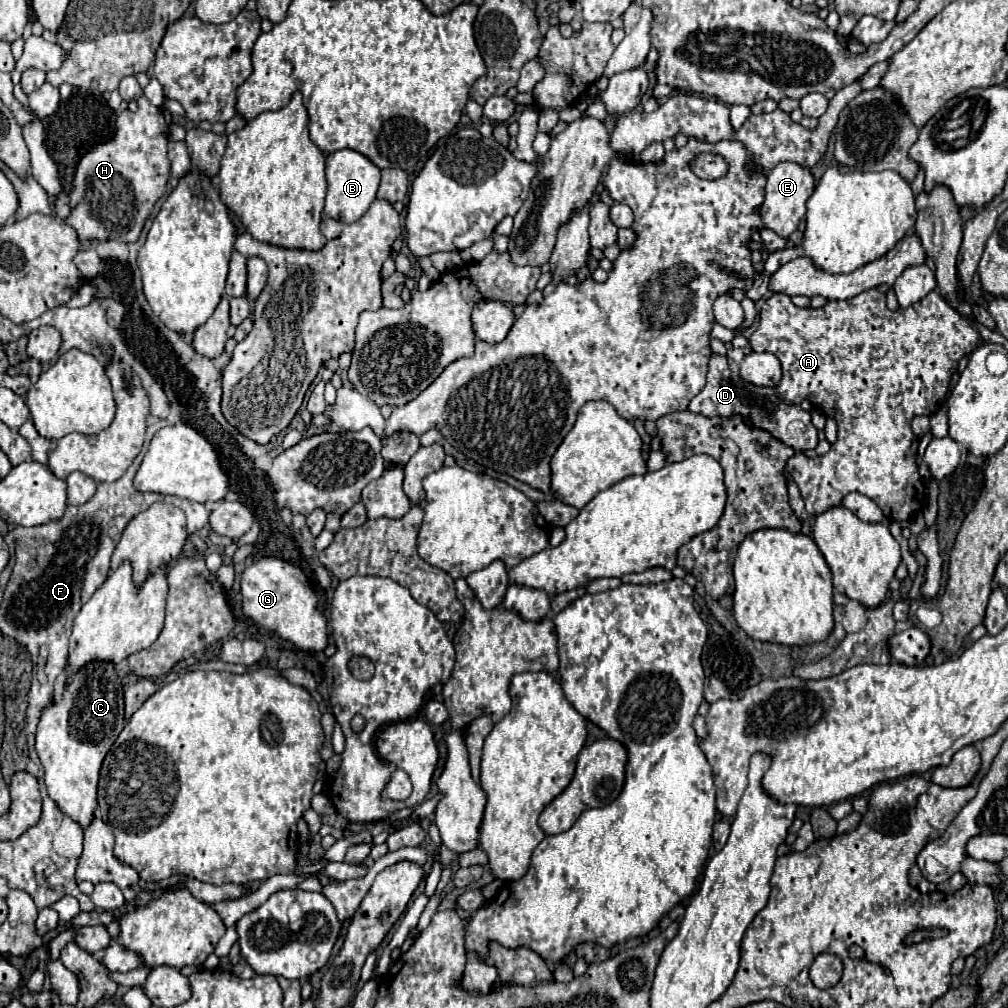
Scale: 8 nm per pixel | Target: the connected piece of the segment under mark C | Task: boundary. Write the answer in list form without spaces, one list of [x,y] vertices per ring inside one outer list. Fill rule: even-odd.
[[[113,662],[85,664],[67,680],[61,698],[41,710],[35,748],[45,770],[49,798],[81,826],[87,826],[93,818],[99,768],[123,726],[123,680],[115,672]]]

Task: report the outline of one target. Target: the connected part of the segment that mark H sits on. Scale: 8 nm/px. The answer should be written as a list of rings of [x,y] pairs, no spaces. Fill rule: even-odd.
[[[145,96],[139,98],[139,110],[137,112],[121,112],[115,120],[115,134],[109,142],[99,144],[91,148],[79,162],[75,180],[73,180],[73,192],[69,194],[69,206],[71,216],[67,218],[67,224],[73,226],[79,232],[81,240],[119,240],[119,242],[137,242],[143,224],[147,216],[151,214],[155,202],[165,194],[165,186],[171,172],[171,162],[168,158],[169,127],[161,108],[153,106]]]

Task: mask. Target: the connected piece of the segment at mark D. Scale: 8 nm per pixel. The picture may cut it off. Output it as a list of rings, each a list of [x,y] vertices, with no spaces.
[[[713,354],[709,358],[709,372],[707,372],[707,384],[705,388],[691,400],[689,410],[695,414],[703,414],[707,418],[719,416],[719,418],[731,418],[731,416],[741,416],[747,424],[753,428],[769,432],[773,438],[781,440],[785,446],[803,452],[809,448],[817,446],[817,428],[811,424],[811,414],[805,412],[797,404],[787,404],[779,400],[779,394],[775,388],[769,386],[755,386],[745,382],[735,374],[735,370],[729,366],[725,356]]]

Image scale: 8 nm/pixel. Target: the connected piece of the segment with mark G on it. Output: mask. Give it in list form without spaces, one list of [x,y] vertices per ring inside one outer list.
[[[263,556],[261,560],[247,566],[241,574],[241,594],[243,594],[243,612],[261,628],[277,632],[283,640],[295,644],[301,650],[315,650],[321,652],[327,646],[327,620],[319,608],[317,594],[313,596],[313,588],[309,586],[309,580],[305,572],[299,566],[293,566],[281,558],[275,556]]]

